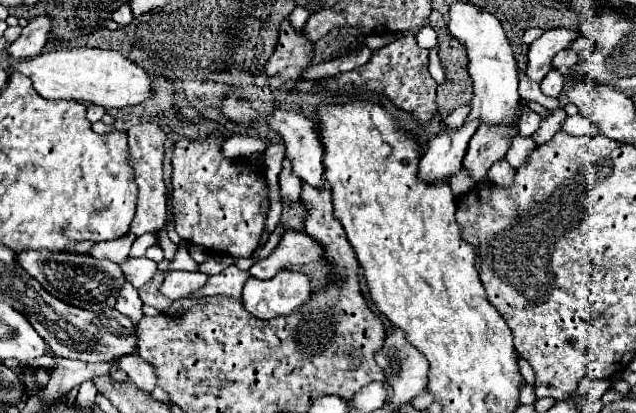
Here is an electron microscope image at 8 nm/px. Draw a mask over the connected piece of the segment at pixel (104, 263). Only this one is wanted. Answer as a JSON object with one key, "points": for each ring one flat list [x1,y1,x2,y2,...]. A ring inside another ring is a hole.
{"points":[[46,249,38,251,20,251,16,253,16,263,26,269,28,275,38,279,50,295,70,303,74,307,82,307,88,311,104,311,106,307,116,305,116,297,120,287,126,283,120,267,108,259,94,259,90,255,76,255,76,253,54,253]]}

